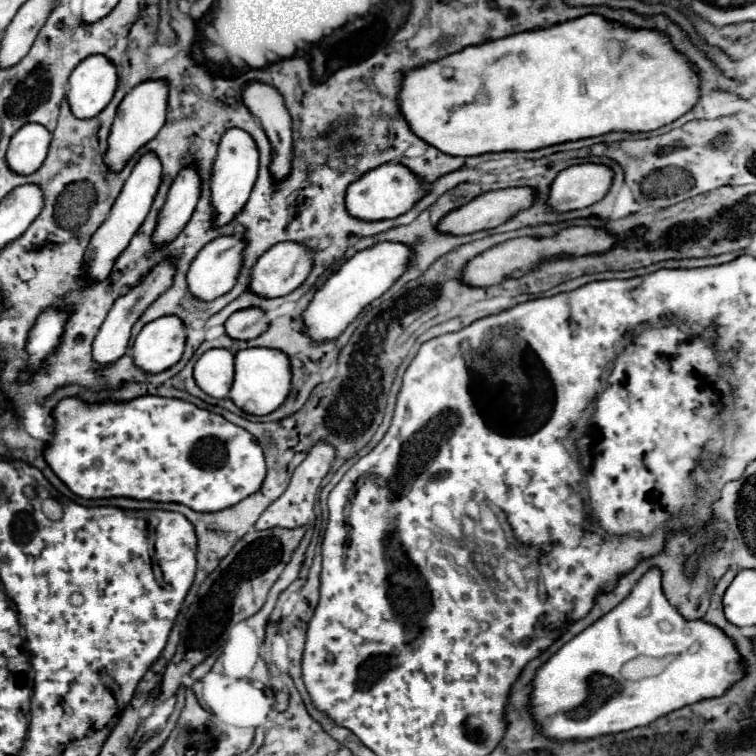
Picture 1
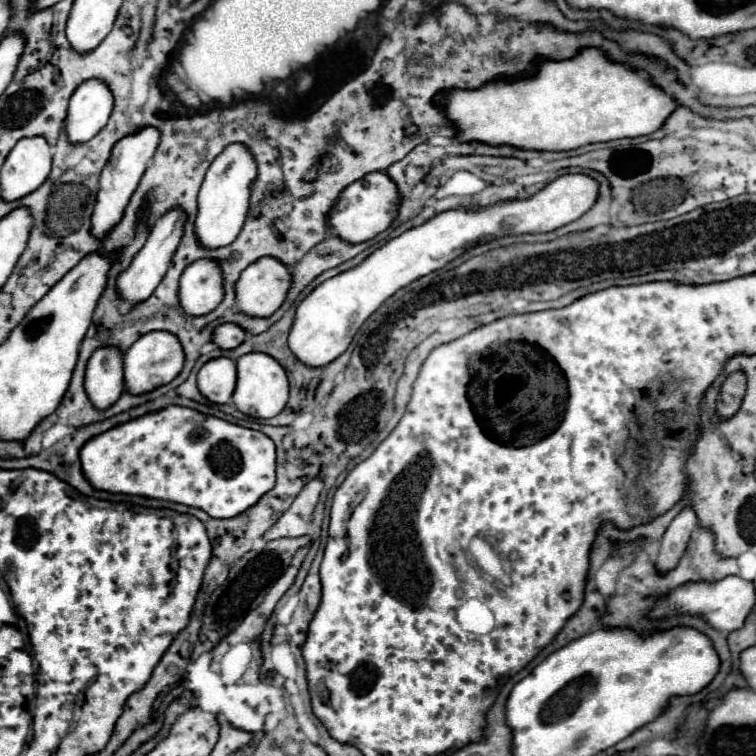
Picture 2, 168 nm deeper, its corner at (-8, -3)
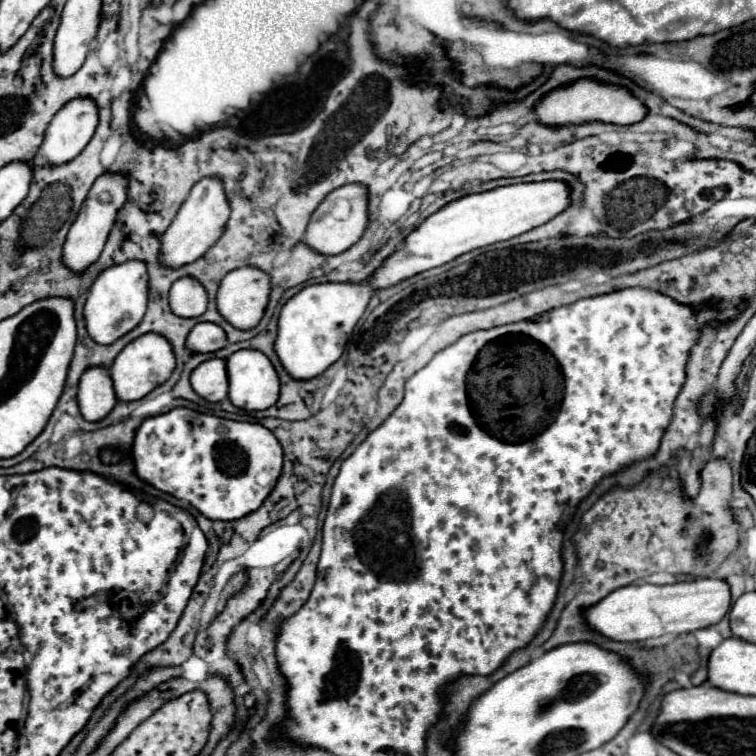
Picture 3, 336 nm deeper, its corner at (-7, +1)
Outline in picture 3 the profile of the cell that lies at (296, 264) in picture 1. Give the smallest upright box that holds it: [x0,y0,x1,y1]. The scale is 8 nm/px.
[217,266,271,330]

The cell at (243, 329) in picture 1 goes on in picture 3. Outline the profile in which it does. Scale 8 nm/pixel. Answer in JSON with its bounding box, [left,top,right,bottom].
[187,322,225,352]

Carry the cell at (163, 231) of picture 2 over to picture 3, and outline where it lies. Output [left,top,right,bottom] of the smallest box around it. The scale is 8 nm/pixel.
[85,260,149,344]

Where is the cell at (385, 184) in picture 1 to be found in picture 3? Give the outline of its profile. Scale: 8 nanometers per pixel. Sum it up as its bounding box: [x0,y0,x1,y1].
[303,182,369,256]

